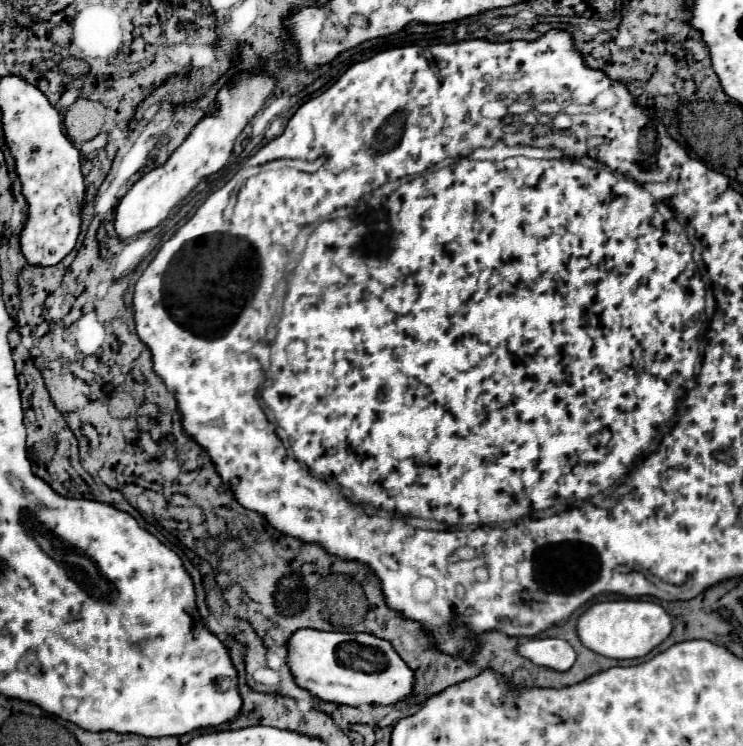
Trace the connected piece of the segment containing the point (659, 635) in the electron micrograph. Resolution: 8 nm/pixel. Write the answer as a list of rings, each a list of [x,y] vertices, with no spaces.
[[[611,600],[591,606],[577,622],[577,634],[581,642],[607,658],[631,660],[647,656],[657,648],[673,630],[673,620],[665,608],[649,600]]]

